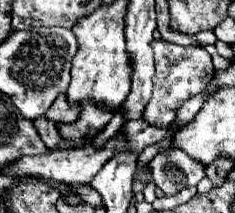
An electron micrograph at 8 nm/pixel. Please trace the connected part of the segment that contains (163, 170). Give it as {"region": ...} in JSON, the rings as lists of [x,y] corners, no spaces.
{"region":[[[181,150],[169,154],[157,154],[151,160],[153,180],[165,194],[177,194],[183,188],[193,188],[205,178],[205,166],[193,162]]]}

